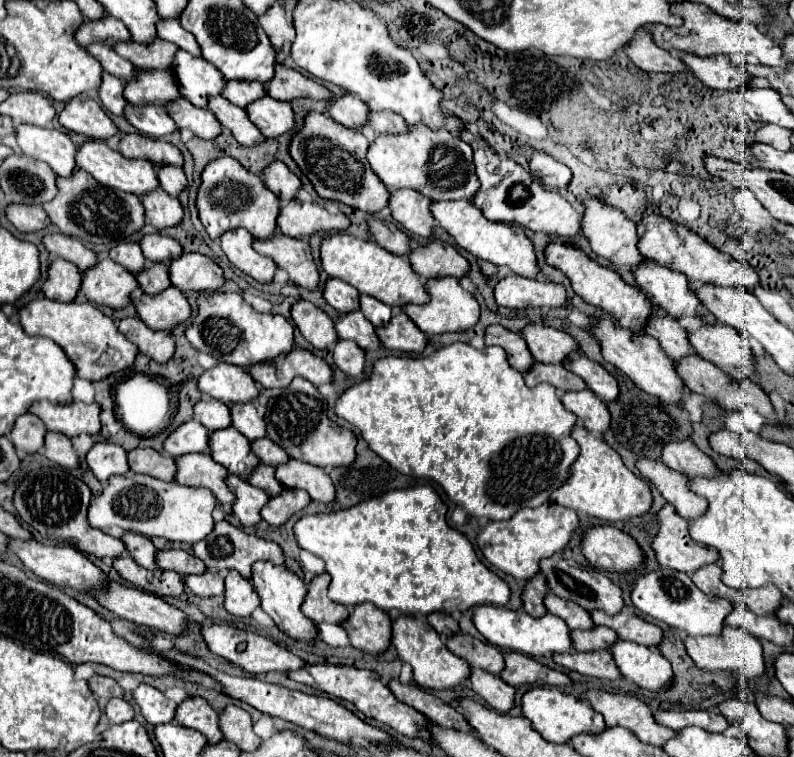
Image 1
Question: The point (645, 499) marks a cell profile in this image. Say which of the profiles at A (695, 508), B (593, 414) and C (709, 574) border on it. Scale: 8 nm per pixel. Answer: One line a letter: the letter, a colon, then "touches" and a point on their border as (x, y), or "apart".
A: touches (647, 481)
B: touches (587, 429)
C: apart

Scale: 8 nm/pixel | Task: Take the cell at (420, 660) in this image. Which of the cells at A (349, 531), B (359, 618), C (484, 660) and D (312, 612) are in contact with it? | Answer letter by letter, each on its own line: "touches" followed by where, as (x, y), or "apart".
A: touches (413, 615)
B: touches (392, 631)
C: touches (457, 655)
D: apart

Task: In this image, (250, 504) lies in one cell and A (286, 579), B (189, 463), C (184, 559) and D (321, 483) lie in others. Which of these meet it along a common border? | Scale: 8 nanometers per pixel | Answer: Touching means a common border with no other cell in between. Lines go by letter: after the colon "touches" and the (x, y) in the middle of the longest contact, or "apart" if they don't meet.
A: apart
B: touches (230, 489)
C: apart
D: apart

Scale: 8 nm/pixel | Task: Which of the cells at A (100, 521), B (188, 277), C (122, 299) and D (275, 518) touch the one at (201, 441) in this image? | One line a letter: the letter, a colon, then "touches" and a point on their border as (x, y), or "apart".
A: apart
B: apart
C: apart
D: apart

